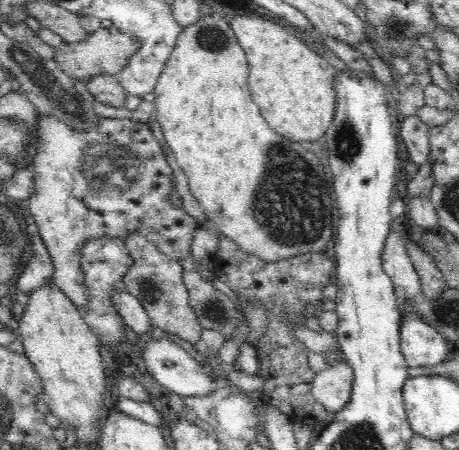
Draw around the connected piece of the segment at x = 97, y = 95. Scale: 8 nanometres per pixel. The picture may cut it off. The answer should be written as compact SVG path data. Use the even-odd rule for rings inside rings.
M110 74L94 76L86 84L86 88L94 96L96 102L100 102L104 106L112 106L112 108L126 108L124 104L130 98L128 92L124 90L124 86L118 82L118 78L110 76Z

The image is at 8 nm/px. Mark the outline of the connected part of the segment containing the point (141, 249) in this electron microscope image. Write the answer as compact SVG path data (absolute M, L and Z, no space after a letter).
M132 232L132 234L124 236L122 240L126 244L128 256L132 258L132 266L126 270L126 274L122 278L122 288L142 302L152 326L160 326L162 332L178 334L180 338L184 338L200 348L204 330L202 330L194 310L190 308L190 294L182 282L184 268L180 266L180 262L168 258L164 252L160 252L156 248L154 242L144 238L140 232Z

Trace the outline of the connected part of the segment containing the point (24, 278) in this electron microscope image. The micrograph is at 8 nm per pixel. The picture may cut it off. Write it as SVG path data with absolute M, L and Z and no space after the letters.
M28 214L26 218L26 232L30 236L30 244L34 244L34 262L28 264L26 272L18 278L18 292L32 296L36 290L40 290L42 286L54 286L54 262L52 256L40 236L40 230L34 222L34 218Z

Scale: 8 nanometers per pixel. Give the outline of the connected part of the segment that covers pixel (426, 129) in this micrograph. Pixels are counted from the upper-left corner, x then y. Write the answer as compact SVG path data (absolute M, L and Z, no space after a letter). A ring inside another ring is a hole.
M408 116L404 118L402 130L398 132L398 136L404 140L408 152L410 152L410 160L414 160L416 166L422 166L430 154L430 126L424 124L418 116Z

